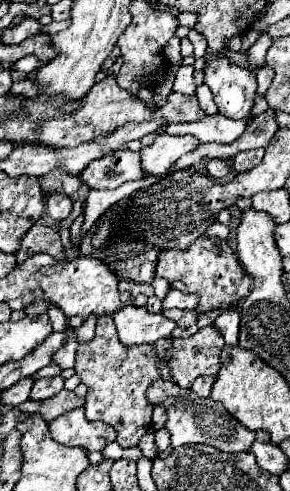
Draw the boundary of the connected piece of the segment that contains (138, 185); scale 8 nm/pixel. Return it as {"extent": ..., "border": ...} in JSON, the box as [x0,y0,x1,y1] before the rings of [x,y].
{"extent":[83,174,167,234],"border":[[[167,174],[160,176],[149,175],[142,180],[125,182],[118,188],[112,190],[91,189],[86,198],[83,234],[91,228],[91,224],[94,224],[109,206],[126,199],[128,196],[133,195],[132,193],[136,193],[143,188],[157,183],[166,176]]]}

